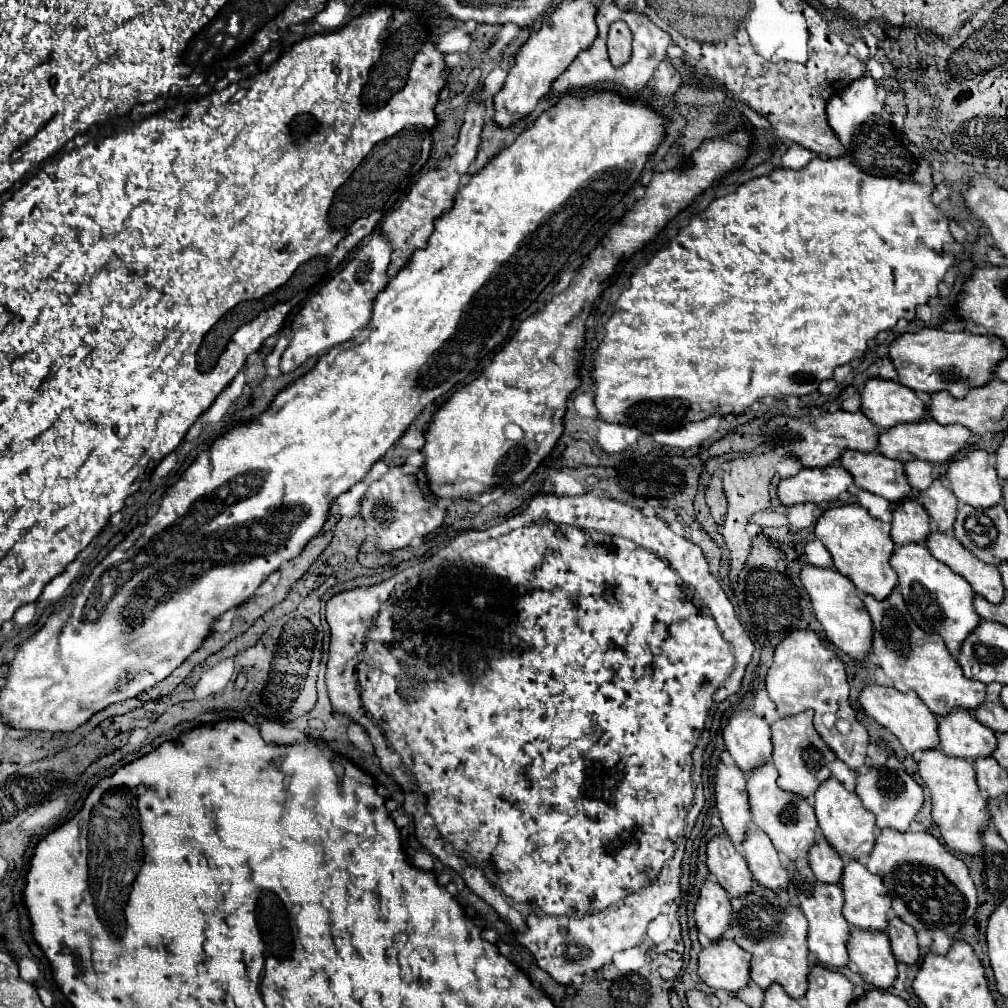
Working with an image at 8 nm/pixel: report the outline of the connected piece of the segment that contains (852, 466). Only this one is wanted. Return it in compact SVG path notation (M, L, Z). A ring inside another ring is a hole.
M845 451L841 465L849 469L857 487L881 495L891 503L899 503L911 497L911 485L905 475L905 467L897 459L889 459L881 453Z

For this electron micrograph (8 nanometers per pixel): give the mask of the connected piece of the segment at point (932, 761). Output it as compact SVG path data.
M939 749L925 751L919 761L919 777L925 781L931 793L933 805L933 821L937 823L941 837L945 839L947 847L965 853L965 855L981 855L983 841L981 833L991 823L987 799L981 795L977 779L975 779L975 765L973 761L945 757Z

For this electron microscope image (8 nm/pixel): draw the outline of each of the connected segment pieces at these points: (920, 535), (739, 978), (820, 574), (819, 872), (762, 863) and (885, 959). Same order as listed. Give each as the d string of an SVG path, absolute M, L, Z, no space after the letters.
M917 499L903 501L893 511L891 539L895 545L923 543L931 533L931 521L925 507Z
M721 939L717 945L705 947L699 953L699 977L711 989L729 993L741 991L749 983L751 957L737 943Z
M805 565L799 577L811 597L815 617L823 625L827 639L851 659L865 661L873 643L873 621L869 619L869 613L863 605L863 595L835 569L817 569L813 565Z
M819 837L809 851L809 865L821 883L841 883L843 859L837 857L833 849L829 849L825 837Z
M753 829L749 831L747 841L741 845L741 851L749 863L749 869L753 873L753 879L775 891L787 891L789 887L789 873L787 869L781 865L781 859L777 855L777 851L773 849L769 837L765 837L765 833L761 833L761 829Z
M853 929L849 957L857 965L865 983L875 985L877 989L893 987L897 979L897 961L885 933L865 933Z

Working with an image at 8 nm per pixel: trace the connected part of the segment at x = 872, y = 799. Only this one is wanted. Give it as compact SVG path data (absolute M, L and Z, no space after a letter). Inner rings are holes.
M889 755L887 767L881 767L881 771L875 769L863 769L857 773L857 795L863 801L865 809L869 809L877 817L879 829L895 829L895 831L907 831L909 823L917 815L921 803L923 803L923 789L903 771L903 767L895 767L899 759L895 755Z

